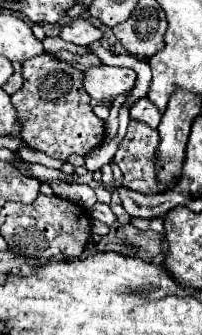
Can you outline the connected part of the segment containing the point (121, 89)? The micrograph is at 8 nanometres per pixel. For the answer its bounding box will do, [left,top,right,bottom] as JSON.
[83,67,135,101]

